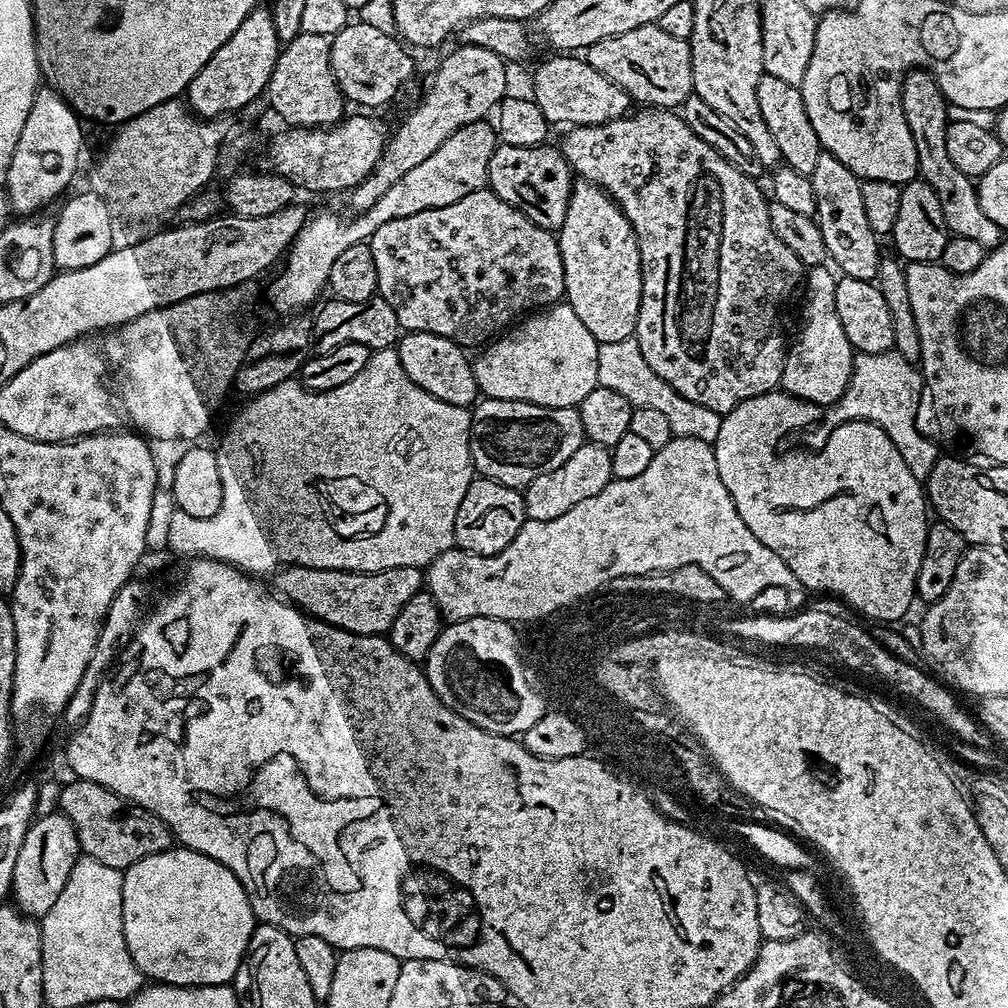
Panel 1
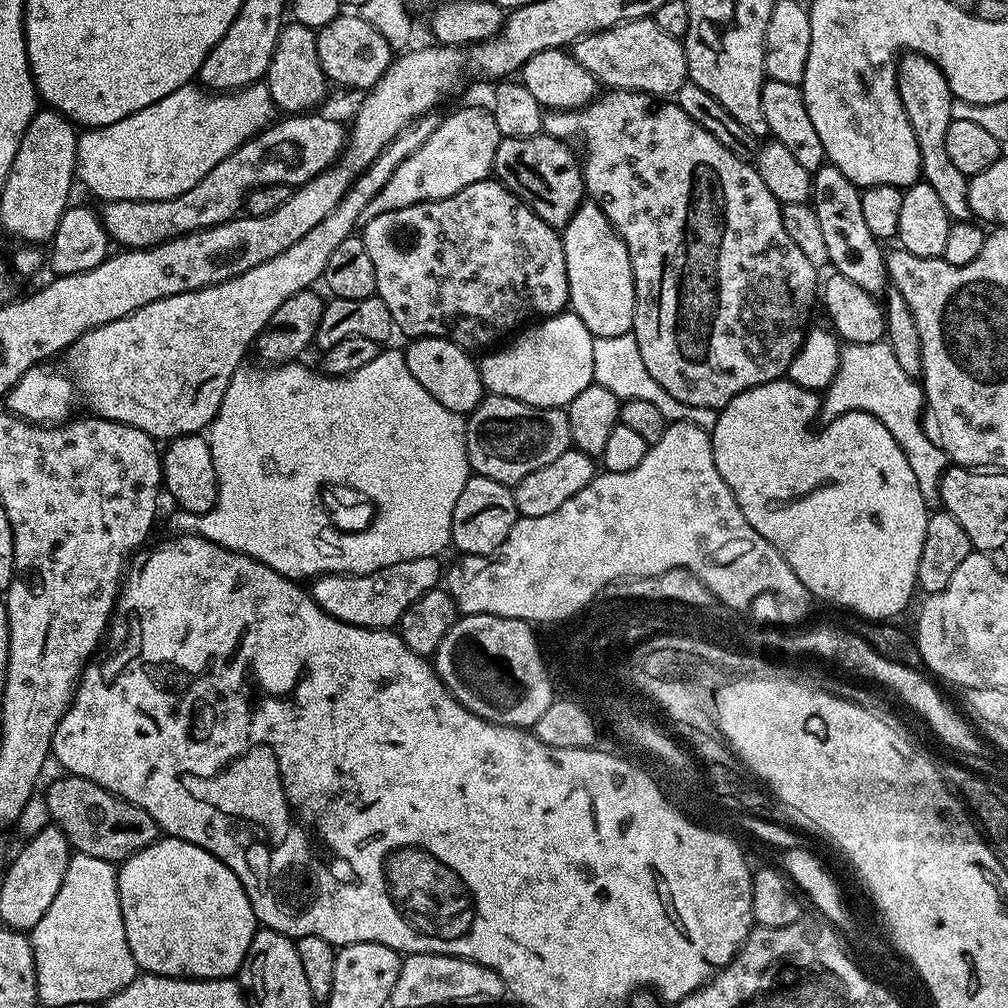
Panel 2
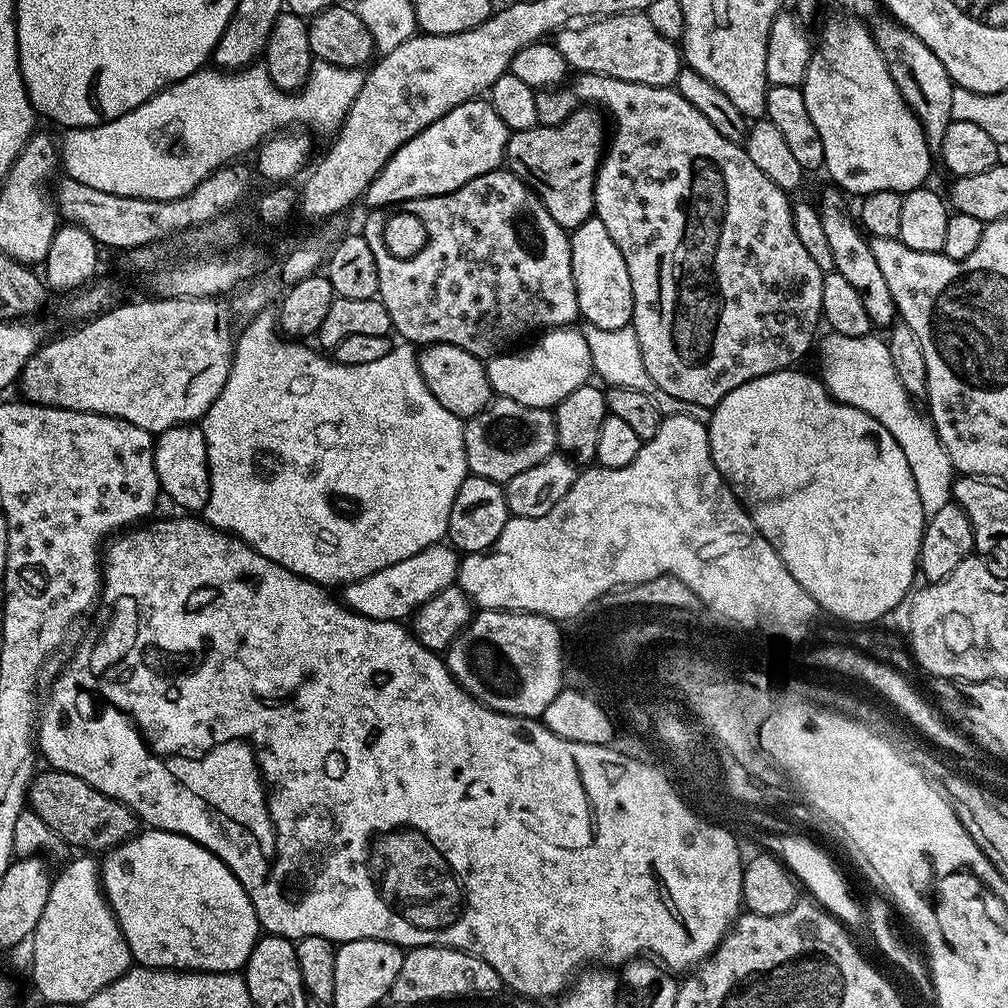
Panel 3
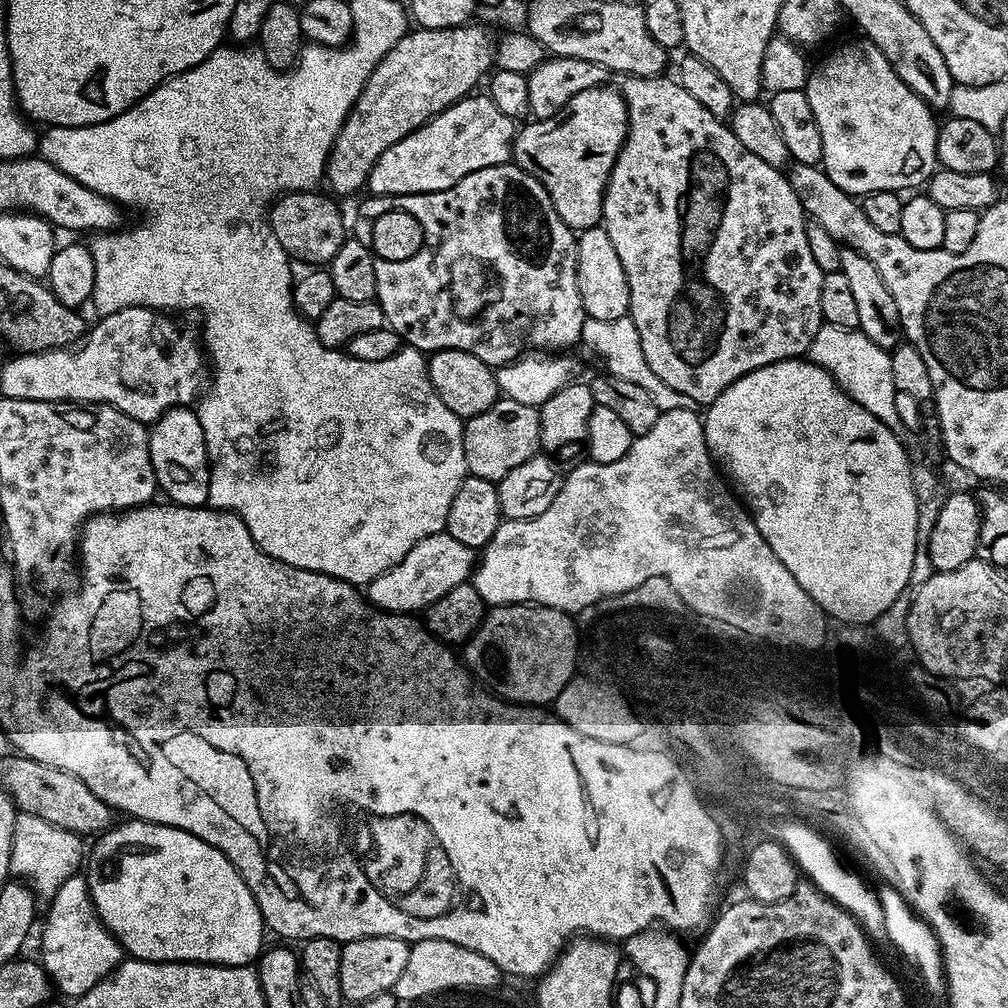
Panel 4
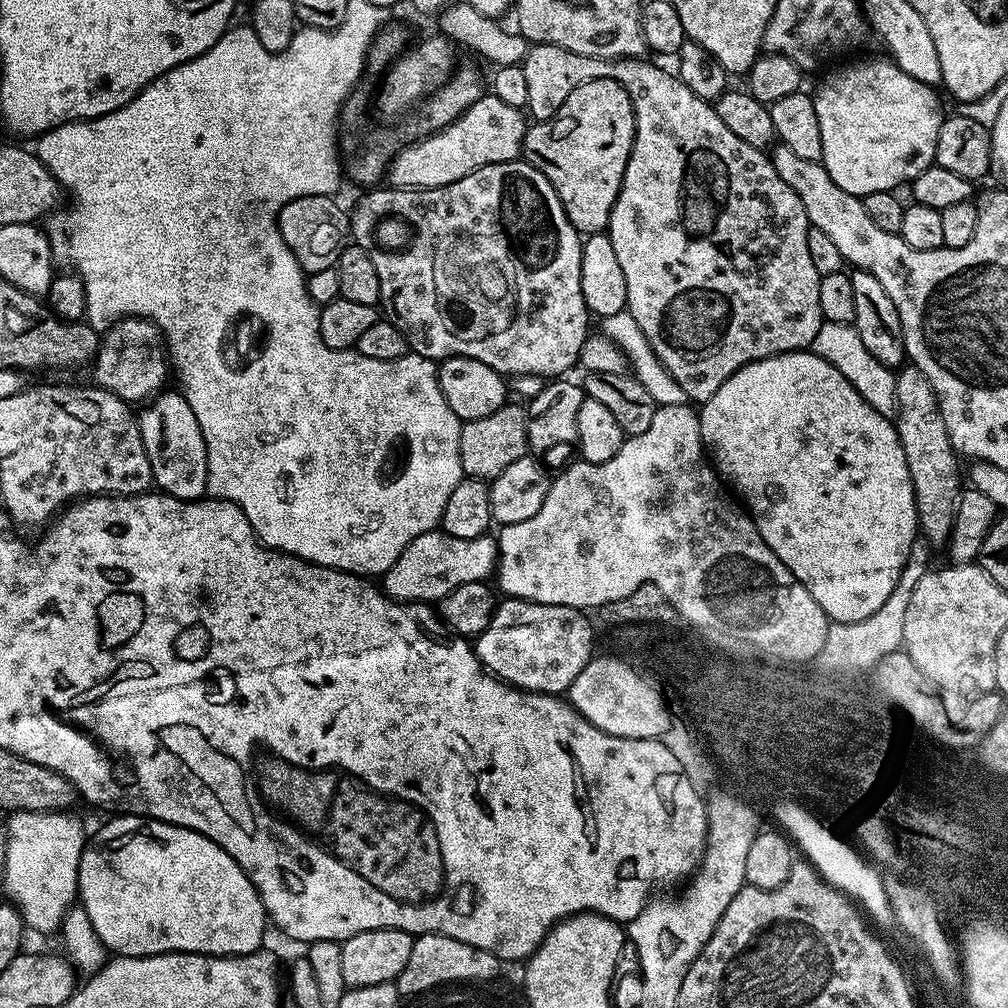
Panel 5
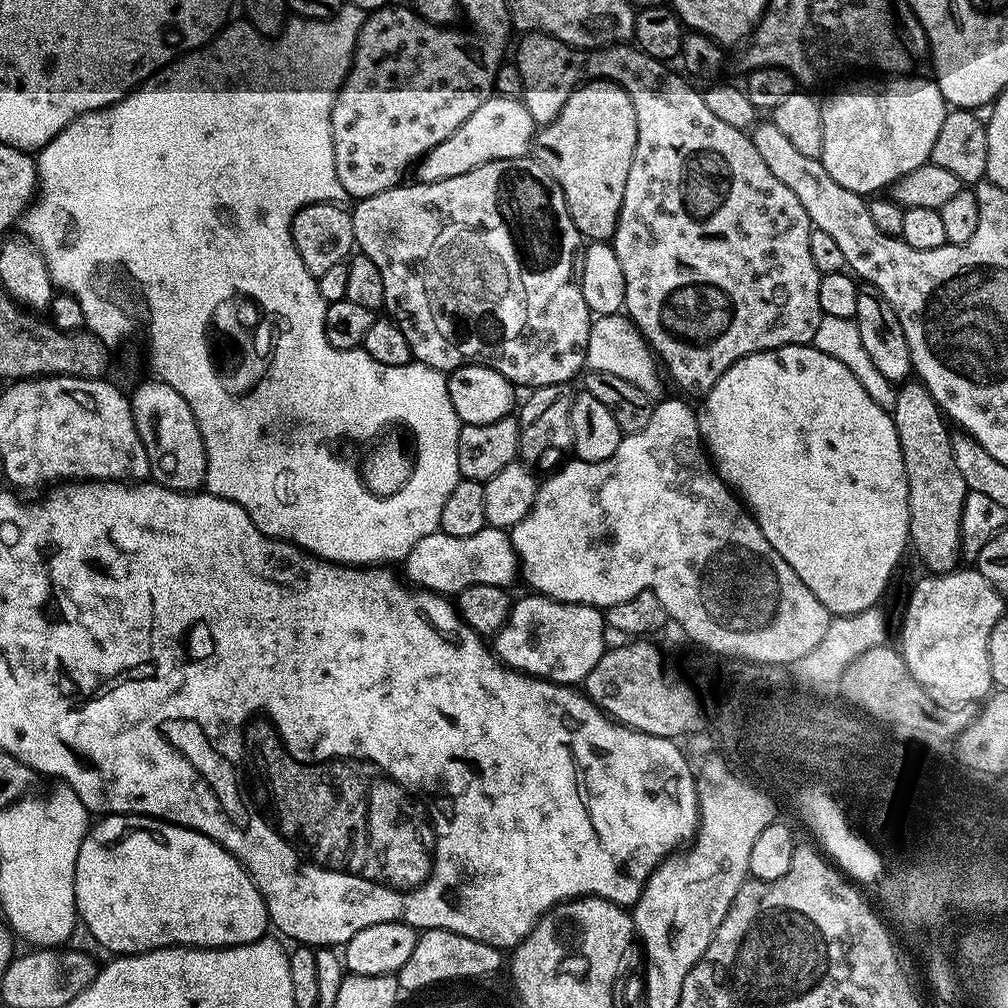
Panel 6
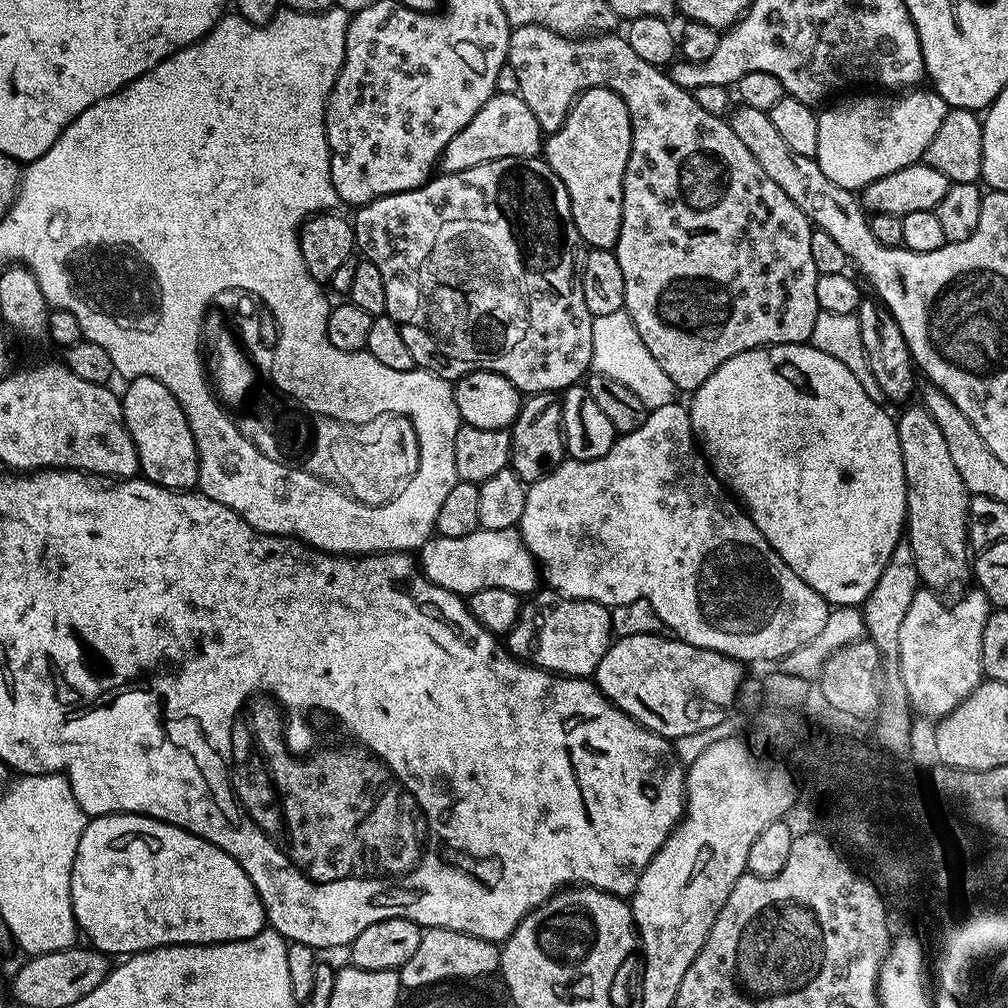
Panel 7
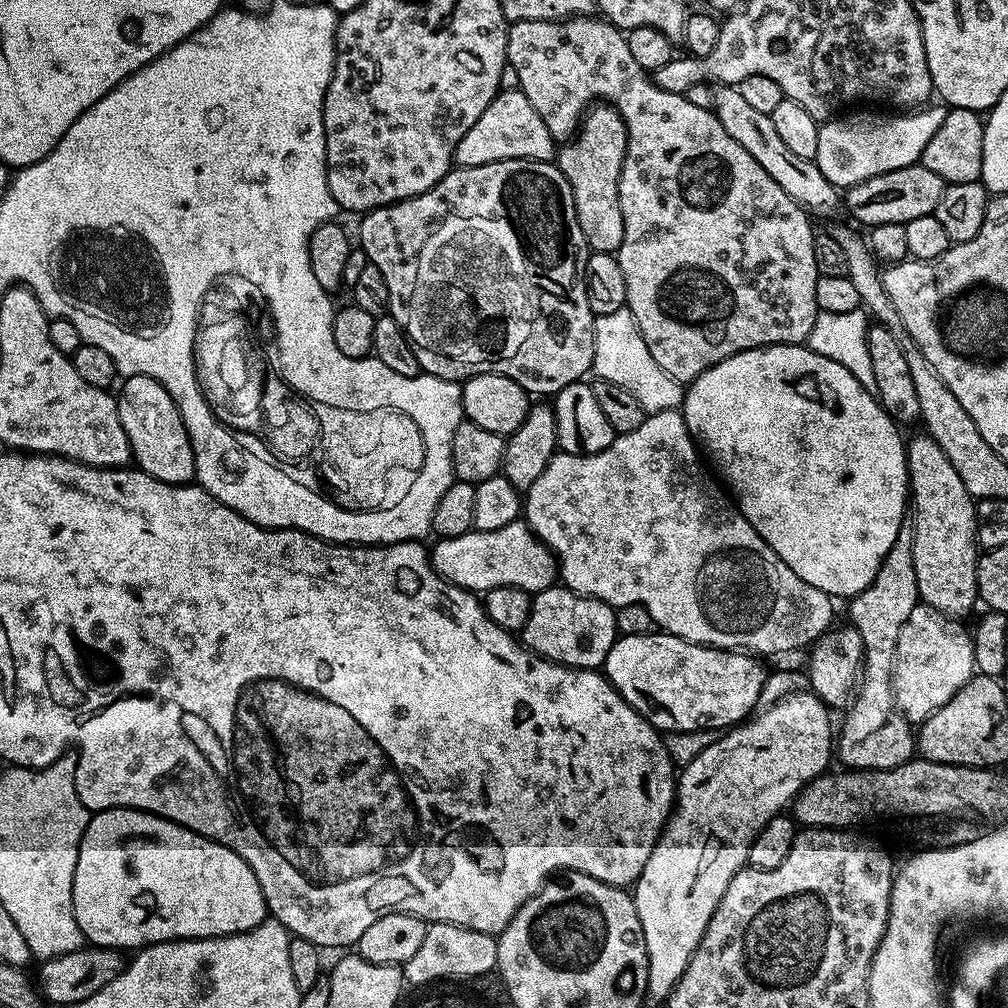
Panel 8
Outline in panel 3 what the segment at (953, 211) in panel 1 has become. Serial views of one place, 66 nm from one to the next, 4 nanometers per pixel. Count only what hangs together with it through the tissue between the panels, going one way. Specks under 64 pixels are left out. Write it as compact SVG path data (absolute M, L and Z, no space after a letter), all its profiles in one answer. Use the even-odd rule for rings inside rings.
M881 14L870 20L870 29L877 48L881 51L886 66L889 67L890 77L910 111L916 115L927 136L929 147L932 150L939 150L942 146L942 134L946 134L946 126L953 121L951 92L954 85L946 74L946 66L938 62L938 54L934 54L934 50L930 50L930 46L926 46L926 42L922 42L918 34L914 34L909 28L903 28L887 14Z

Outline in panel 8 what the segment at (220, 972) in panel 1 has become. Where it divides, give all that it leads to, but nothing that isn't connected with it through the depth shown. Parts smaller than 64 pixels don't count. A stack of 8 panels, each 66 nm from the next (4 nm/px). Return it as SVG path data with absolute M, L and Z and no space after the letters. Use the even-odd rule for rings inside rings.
M108 808L105 812L95 813L89 819L88 828L84 831L72 883L72 913L89 945L97 948L139 950L147 948L149 944L161 944L167 940L209 940L211 936L233 936L239 932L248 932L252 928L257 928L266 919L269 910L267 902L264 901L262 886L254 870L239 854L230 850L225 844L220 844L217 840L208 840L175 820L163 820L160 816L151 816L149 812L139 812L136 808Z

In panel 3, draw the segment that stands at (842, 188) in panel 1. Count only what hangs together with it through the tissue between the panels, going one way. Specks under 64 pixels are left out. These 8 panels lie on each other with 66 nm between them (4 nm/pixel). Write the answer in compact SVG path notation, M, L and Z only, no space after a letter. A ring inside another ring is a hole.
M828 186L828 189L818 199L822 227L826 229L826 238L830 242L830 250L834 254L834 270L858 290L858 298L862 298L862 306L866 306L866 314L870 314L873 329L891 329L897 323L898 313L896 303L890 294L890 286L886 283L885 276L874 259L874 250L869 237L862 231L859 223L848 212L844 212L845 193L839 187Z

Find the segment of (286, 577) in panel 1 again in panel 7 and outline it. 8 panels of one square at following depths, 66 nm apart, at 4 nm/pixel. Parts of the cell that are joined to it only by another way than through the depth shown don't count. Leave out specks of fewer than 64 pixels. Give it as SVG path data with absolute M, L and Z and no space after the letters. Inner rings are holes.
M516 528L486 531L476 529L462 538L434 536L418 552L421 573L435 585L469 596L482 589L510 590L528 596L539 587L540 568Z

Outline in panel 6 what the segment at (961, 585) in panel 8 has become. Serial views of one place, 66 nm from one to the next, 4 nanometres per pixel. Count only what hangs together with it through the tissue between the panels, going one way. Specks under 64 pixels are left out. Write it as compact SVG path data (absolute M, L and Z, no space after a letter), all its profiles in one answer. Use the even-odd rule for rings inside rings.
M912 378L907 382L899 385L896 390L896 404L890 409L892 414L892 421L896 424L898 430L898 442L902 446L902 458L904 459L904 465L906 466L906 482L908 483L908 505L910 506L910 526L908 527L908 535L910 537L911 547L916 547L916 552L920 555L920 560L925 564L927 571L932 574L939 574L942 572L954 572L957 571L958 565L962 560L962 553L960 551L960 523L962 522L962 508L964 506L964 499L969 492L966 482L962 478L962 473L958 471L958 466L954 463L954 450L952 449L953 433L948 432L950 429L949 421L946 419L943 412L940 411L940 407L934 402L934 398L930 394L930 390L921 384L919 379Z

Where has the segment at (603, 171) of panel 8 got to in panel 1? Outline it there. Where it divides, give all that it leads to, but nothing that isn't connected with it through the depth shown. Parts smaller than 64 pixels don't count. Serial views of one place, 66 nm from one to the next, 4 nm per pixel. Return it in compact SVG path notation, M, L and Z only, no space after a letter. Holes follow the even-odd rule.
M545 142L534 146L510 146L497 143L488 167L487 187L502 202L514 206L530 222L549 230L558 230L566 218L566 206L572 193L574 173L559 147Z

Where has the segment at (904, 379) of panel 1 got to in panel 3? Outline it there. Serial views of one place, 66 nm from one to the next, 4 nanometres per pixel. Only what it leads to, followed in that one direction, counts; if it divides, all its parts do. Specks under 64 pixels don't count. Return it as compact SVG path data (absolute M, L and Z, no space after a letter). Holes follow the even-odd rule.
M829 331L827 335L818 344L819 375L824 387L838 402L870 414L870 418L882 422L882 426L890 430L894 442L902 446L906 462L910 462L910 474L914 474L914 486L918 486L918 502L922 502L925 517L938 514L942 506L953 503L952 482L958 473L953 468L950 454L946 454L946 446L942 446L931 419L916 409L917 401L909 396L906 386L898 382L898 373L894 371L894 362L890 359L887 339L880 337L879 340L876 337L879 335L876 334L847 336L834 331Z

